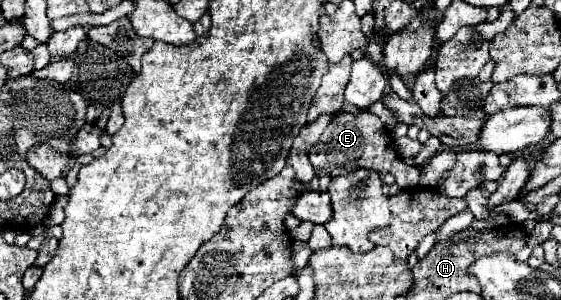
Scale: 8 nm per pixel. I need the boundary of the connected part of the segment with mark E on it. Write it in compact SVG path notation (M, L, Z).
M347 111L337 113L333 117L333 121L327 125L327 129L323 131L323 135L319 137L319 141L309 149L309 159L315 167L315 173L327 173L331 177L351 173L359 167L373 169L377 173L391 173L401 189L419 185L419 177L421 177L419 167L407 165L397 157L393 139L391 139L387 127L371 111L359 111L355 115L347 113Z

